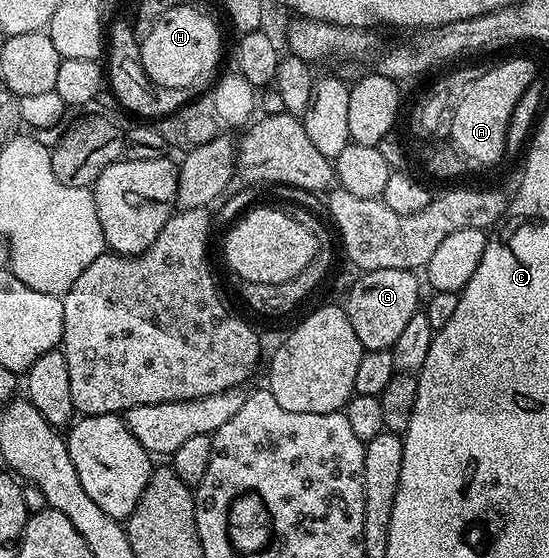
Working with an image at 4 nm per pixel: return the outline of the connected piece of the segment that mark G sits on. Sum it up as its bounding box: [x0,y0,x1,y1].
[345,269,420,350]

